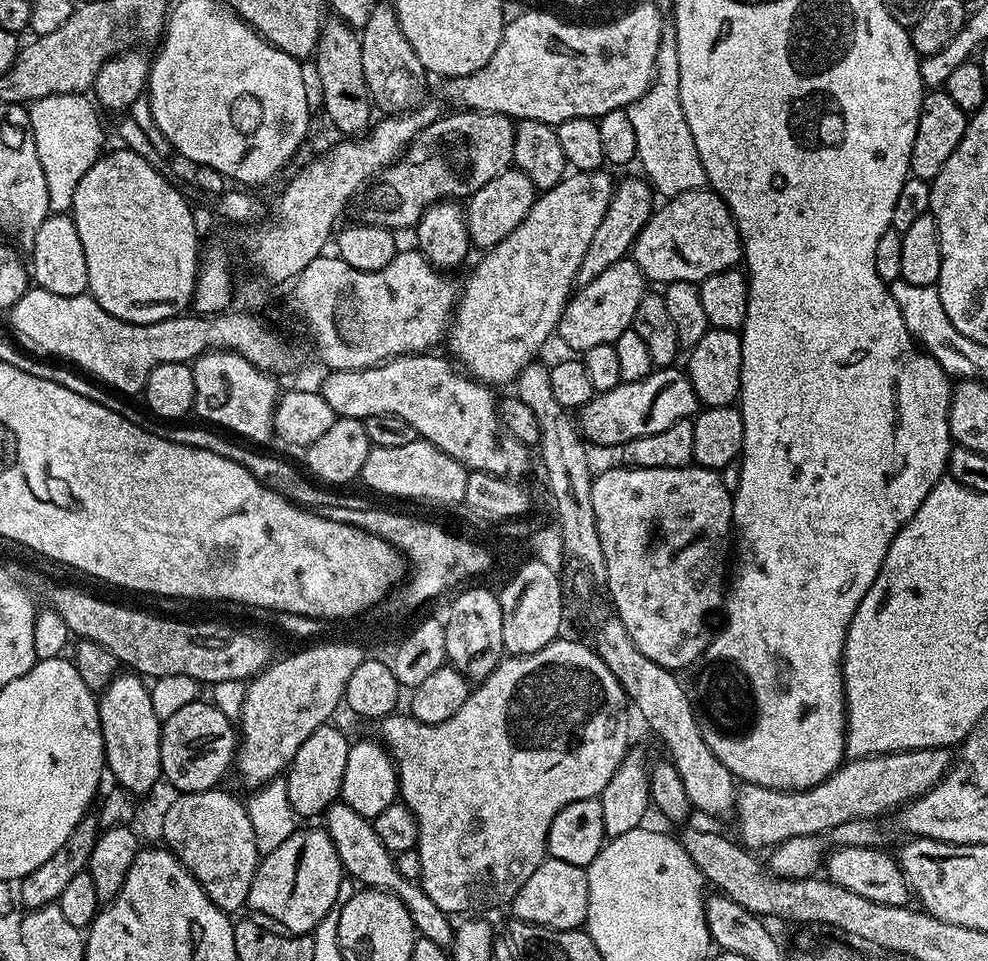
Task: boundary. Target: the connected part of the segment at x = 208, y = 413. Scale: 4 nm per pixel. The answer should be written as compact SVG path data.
M223 350L205 352L191 361L191 365L196 399L194 412L204 419L201 421L225 433L235 434L237 437L245 436L240 437L245 441L257 440L260 443L257 445L260 446L267 445L264 443L270 438L273 439L276 404L282 395L282 388L276 385L277 377L273 373L263 372L237 352Z

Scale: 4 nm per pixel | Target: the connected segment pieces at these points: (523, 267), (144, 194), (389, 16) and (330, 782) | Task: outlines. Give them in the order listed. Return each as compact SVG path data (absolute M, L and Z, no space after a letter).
M572 170L558 182L558 186L541 191L521 224L481 255L484 257L473 266L464 288L462 284L452 323L448 325L446 345L452 351L451 359L481 384L511 385L516 375L539 357L536 355L540 347L559 329L564 307L574 292L578 266L582 266L582 258L586 258L590 241L594 239L602 218L606 218L606 210L612 201L614 180L606 173L604 170Z
M123 146L117 147L117 149L117 152L105 151L94 162L94 166L90 166L90 170L86 170L86 174L82 174L82 182L78 182L78 190L74 190L74 202L70 209L74 226L78 226L78 238L82 238L82 250L86 250L88 292L99 302L102 310L106 310L110 314L114 314L114 318L122 318L126 322L149 324L181 315L187 309L184 307L192 304L192 293L196 291L196 273L198 271L196 239L198 239L198 233L192 217L193 205L188 204L187 198L171 184L173 181L167 176L158 174L158 170L154 170L154 166L150 166L150 162L146 162L146 158L128 151Z
M377 3L364 28L359 29L362 46L362 74L366 74L368 93L377 109L385 108L388 114L399 114L415 109L425 99L424 79L426 73L414 46L406 42L402 26L396 17L396 9L391 3Z
M325 726L314 730L314 734L310 734L310 738L306 738L302 746L298 746L298 754L294 754L286 769L290 806L297 817L319 817L327 812L331 804L340 800L342 773L346 771L346 754L350 740L332 727Z

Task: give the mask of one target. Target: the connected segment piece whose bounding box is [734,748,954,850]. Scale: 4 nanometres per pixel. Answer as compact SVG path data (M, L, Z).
M911 748L905 752L879 752L876 756L849 759L836 769L830 779L804 792L782 792L778 788L741 783L736 789L734 805L736 832L741 840L739 843L748 850L757 850L756 848L771 850L790 838L827 834L834 826L842 826L842 822L880 818L883 812L891 813L929 792L939 780L943 780L953 763L953 753L947 748Z

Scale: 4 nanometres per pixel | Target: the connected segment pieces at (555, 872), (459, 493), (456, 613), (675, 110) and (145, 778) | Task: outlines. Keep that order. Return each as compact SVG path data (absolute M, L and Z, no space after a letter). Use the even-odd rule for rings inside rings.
M545 858L538 870L534 870L534 874L530 874L526 882L522 882L522 890L518 890L518 894L512 899L510 911L516 915L517 921L525 924L537 924L554 930L580 930L585 927L588 919L589 902L587 871L570 862Z
M417 438L406 446L373 447L362 466L359 479L384 496L405 496L408 500L433 500L436 504L460 504L466 494L469 469L450 454L438 450L429 440Z
M476 586L465 587L459 593L461 596L449 606L448 620L445 619L443 625L447 663L457 668L469 682L479 682L499 666L506 653L502 642L502 606L499 595L488 588L472 587Z
M665 23L662 32L662 38L659 42L658 58L656 59L657 75L651 87L642 98L635 100L634 103L625 109L633 123L634 132L637 135L638 150L637 161L646 172L645 177L651 184L651 187L664 198L676 196L690 189L700 189L707 187L705 178L705 167L702 166L702 160L698 155L698 146L694 143L694 136L690 131L690 126L686 123L685 115L682 114L681 91L679 89L679 71L678 71L678 46L677 32L673 23Z
M117 674L103 692L99 693L100 729L104 743L104 762L107 771L116 775L115 783L133 797L141 798L156 783L161 783L160 726L150 702L150 688L139 675Z

